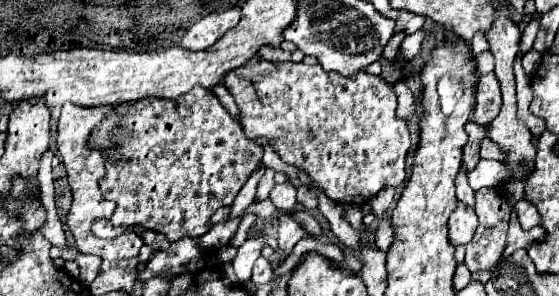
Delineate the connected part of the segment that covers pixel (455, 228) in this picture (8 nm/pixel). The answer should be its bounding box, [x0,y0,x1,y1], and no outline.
[449,200,477,246]

